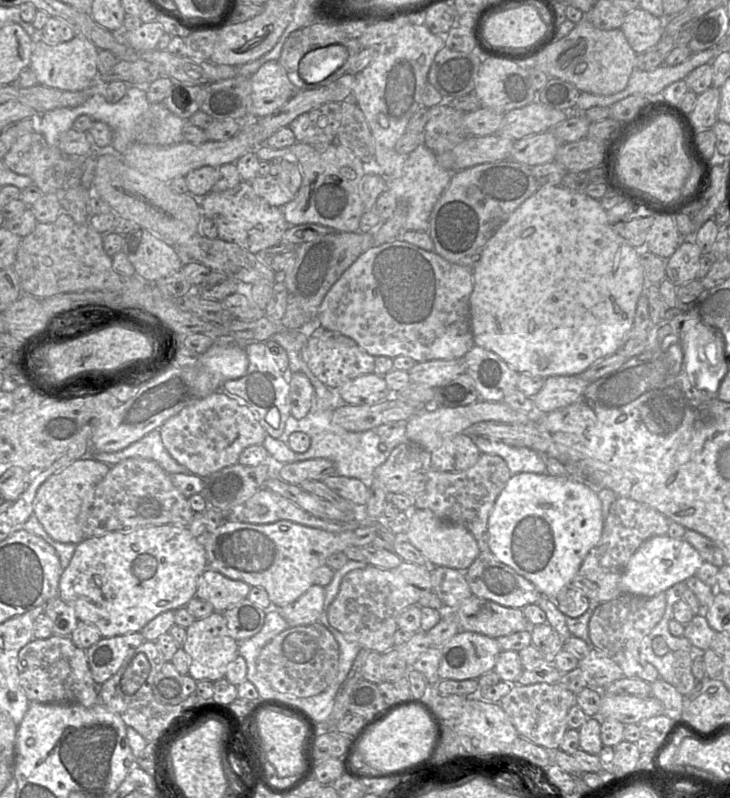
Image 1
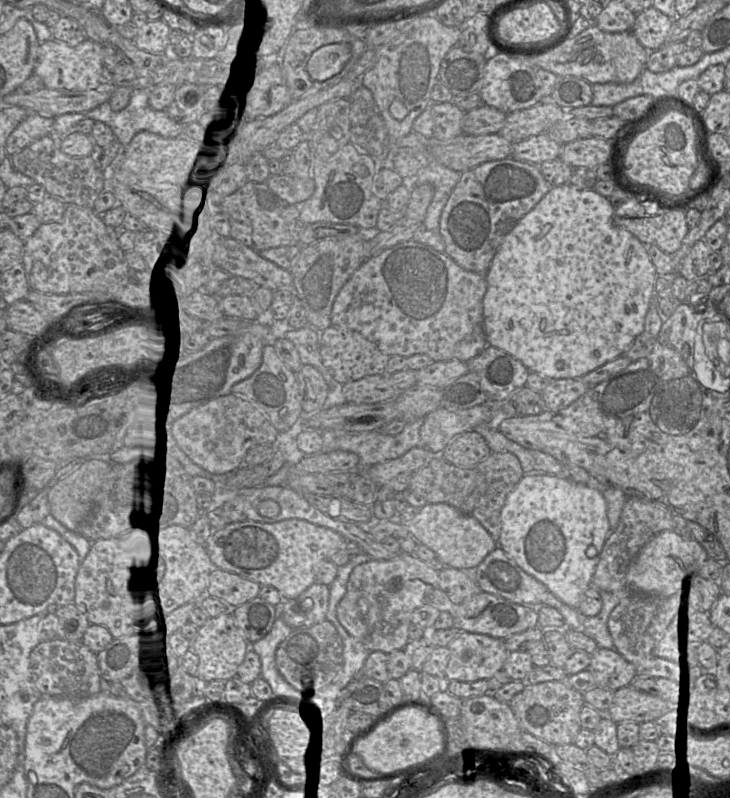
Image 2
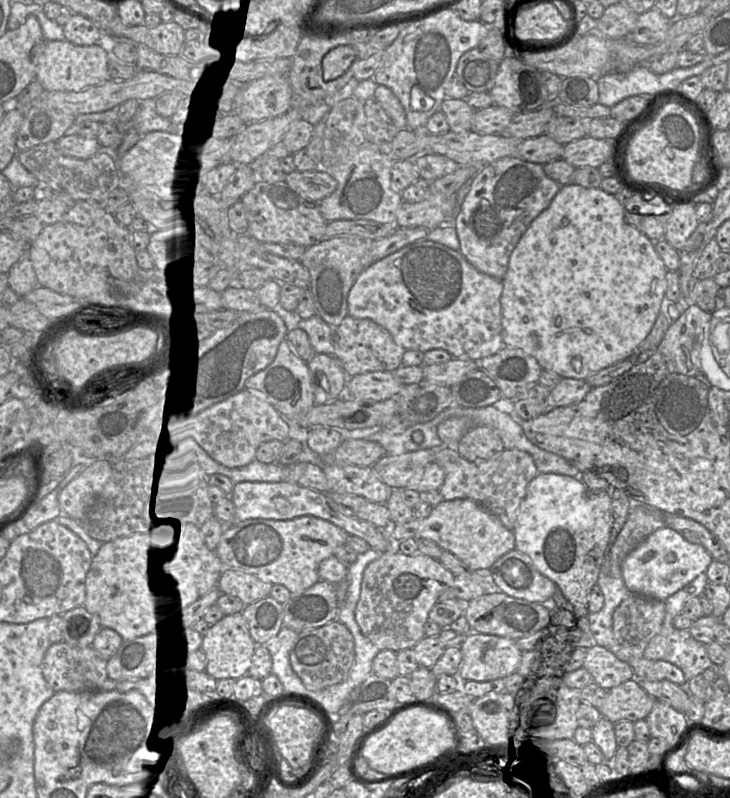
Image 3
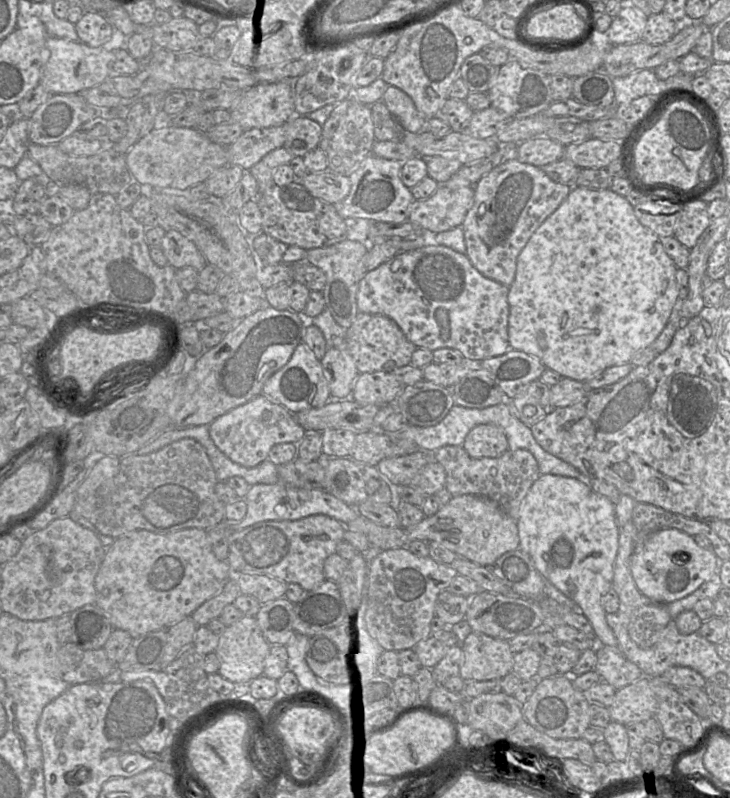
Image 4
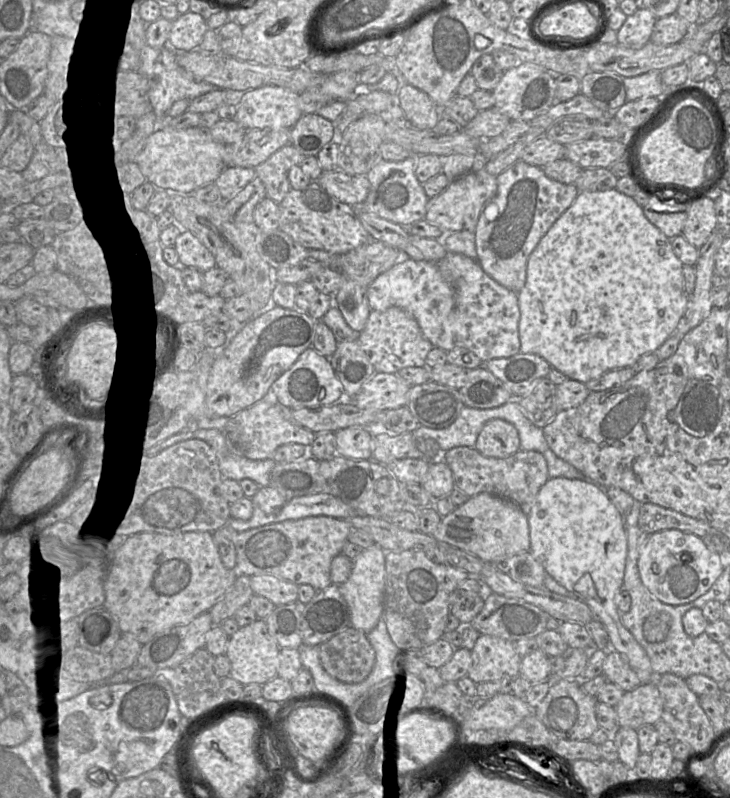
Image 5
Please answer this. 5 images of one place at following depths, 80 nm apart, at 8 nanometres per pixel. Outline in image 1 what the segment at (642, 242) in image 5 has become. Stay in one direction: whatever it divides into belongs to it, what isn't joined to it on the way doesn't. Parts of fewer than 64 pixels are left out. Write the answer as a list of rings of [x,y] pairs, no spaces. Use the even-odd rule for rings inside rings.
[[[562,185],[539,187],[509,216],[485,246],[479,261],[473,267],[473,276],[474,286],[470,304],[473,345],[484,346],[496,352],[519,373],[542,378],[579,375],[597,360],[616,353],[624,335],[633,326],[637,303],[645,288],[645,276],[639,260],[639,249],[631,246],[610,227],[606,210],[599,200]]]

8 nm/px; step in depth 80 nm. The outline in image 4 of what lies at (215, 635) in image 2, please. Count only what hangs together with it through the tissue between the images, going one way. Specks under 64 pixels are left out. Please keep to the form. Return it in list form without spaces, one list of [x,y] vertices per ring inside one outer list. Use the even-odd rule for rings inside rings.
[[[244,616],[227,626],[220,635],[215,654],[220,661],[218,674],[232,683],[250,683],[263,675],[265,659],[271,649],[254,617]]]

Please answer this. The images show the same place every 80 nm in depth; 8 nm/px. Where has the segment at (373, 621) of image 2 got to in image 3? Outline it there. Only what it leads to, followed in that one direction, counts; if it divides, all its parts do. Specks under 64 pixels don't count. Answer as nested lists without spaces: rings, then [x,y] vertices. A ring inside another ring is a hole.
[[[390,549],[369,563],[362,576],[355,618],[362,634],[379,650],[413,648],[425,637],[424,626],[438,595],[447,589],[454,575],[438,560],[423,554],[405,555]]]

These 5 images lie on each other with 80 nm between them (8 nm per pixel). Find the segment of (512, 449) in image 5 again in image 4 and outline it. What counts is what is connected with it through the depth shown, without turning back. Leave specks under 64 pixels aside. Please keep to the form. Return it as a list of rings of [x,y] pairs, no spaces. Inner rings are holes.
[[[480,424],[470,430],[462,447],[473,458],[496,458],[508,451],[508,441],[498,426]]]

